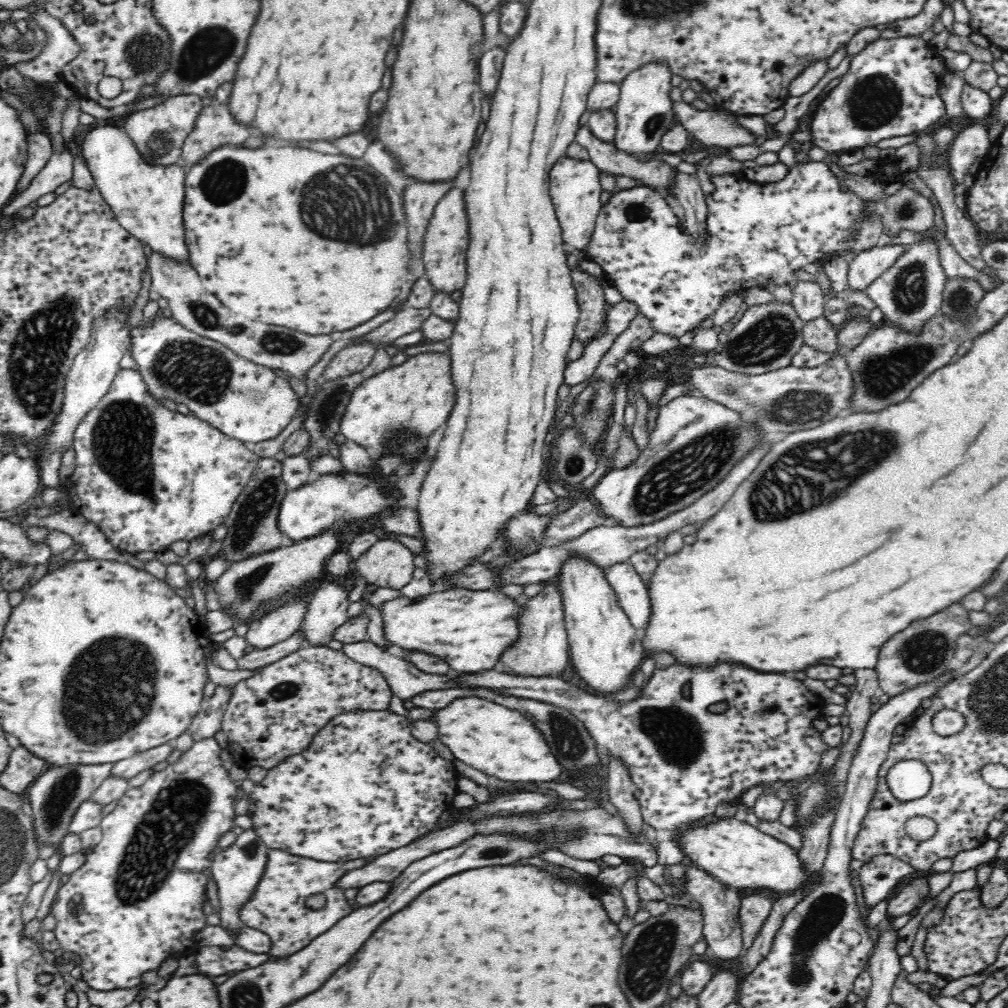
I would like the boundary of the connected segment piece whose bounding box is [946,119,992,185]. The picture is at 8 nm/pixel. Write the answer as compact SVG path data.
M967 119L963 127L958 129L946 160L954 184L962 184L972 164L978 162L992 148L985 126L985 122Z

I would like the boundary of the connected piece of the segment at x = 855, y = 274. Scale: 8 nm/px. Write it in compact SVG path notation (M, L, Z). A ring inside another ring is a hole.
M889 244L868 249L846 261L846 282L849 283L849 288L854 292L865 292L874 280L896 263L906 249L904 245Z

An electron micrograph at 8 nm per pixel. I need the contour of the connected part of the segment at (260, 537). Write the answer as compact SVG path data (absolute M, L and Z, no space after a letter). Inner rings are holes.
M274 457L260 459L253 471L252 479L246 484L232 511L229 512L225 523L228 534L221 541L219 552L229 564L282 546L285 535L278 527L278 515L284 496L287 496L288 492L282 478L282 463Z

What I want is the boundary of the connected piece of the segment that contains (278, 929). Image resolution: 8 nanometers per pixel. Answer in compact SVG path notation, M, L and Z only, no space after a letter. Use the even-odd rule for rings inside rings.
M280 848L269 849L264 874L250 900L240 906L238 916L244 925L256 928L270 937L270 956L282 958L291 956L306 948L317 936L324 934L354 910L351 901L344 895L346 888L340 888L337 882L347 872L362 868L369 862L370 859L320 861L296 856ZM320 892L326 896L326 905L319 910L306 907L304 900Z

